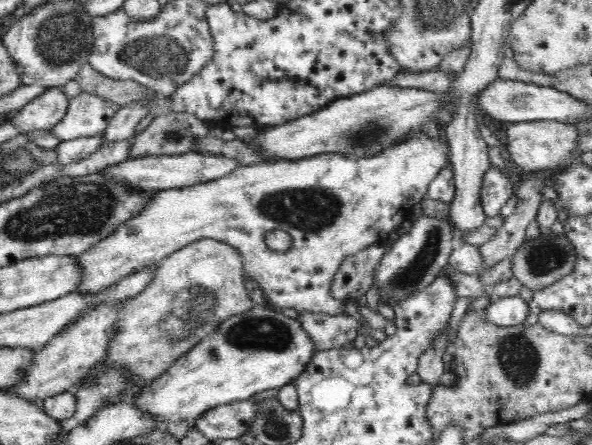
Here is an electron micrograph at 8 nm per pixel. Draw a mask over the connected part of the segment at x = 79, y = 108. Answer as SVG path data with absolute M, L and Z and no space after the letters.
M82 91L81 94L69 100L69 108L66 115L49 132L52 132L52 135L59 139L60 144L68 140L76 140L76 138L98 136L107 128L108 122L112 120L112 116L115 116L118 110L120 110L120 107L111 101Z

